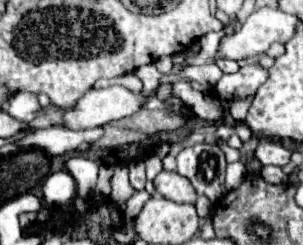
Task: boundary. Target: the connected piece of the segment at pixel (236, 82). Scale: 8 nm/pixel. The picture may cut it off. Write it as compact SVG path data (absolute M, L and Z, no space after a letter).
M250 64L242 66L234 74L224 74L212 90L220 100L246 100L248 96L256 94L266 78L268 72L264 68L260 68L258 64Z

